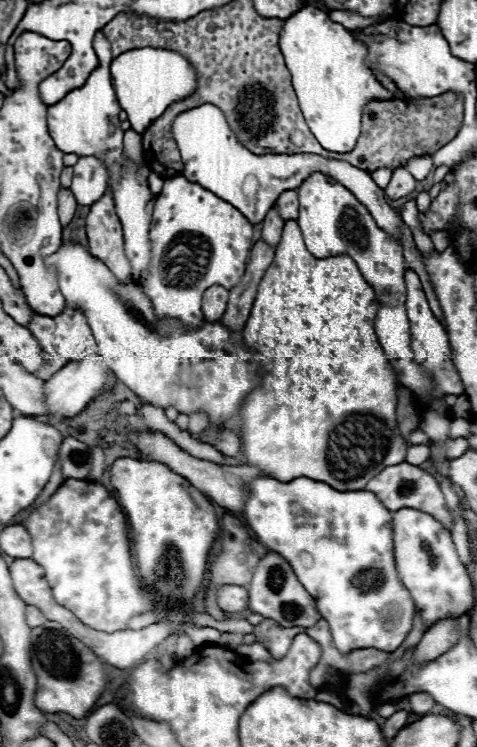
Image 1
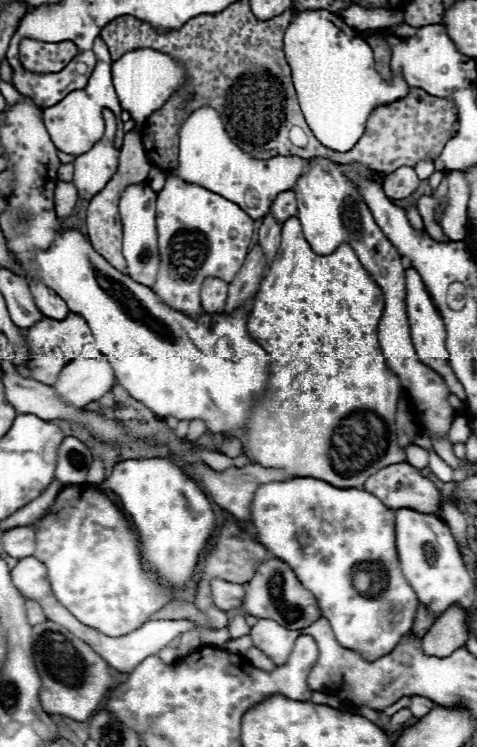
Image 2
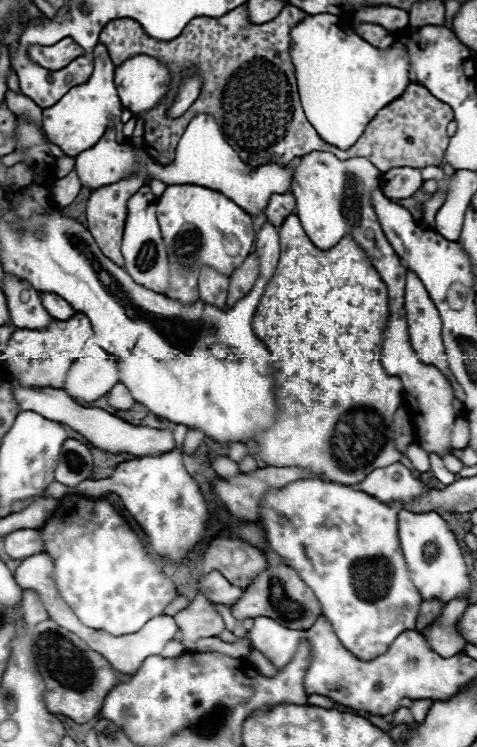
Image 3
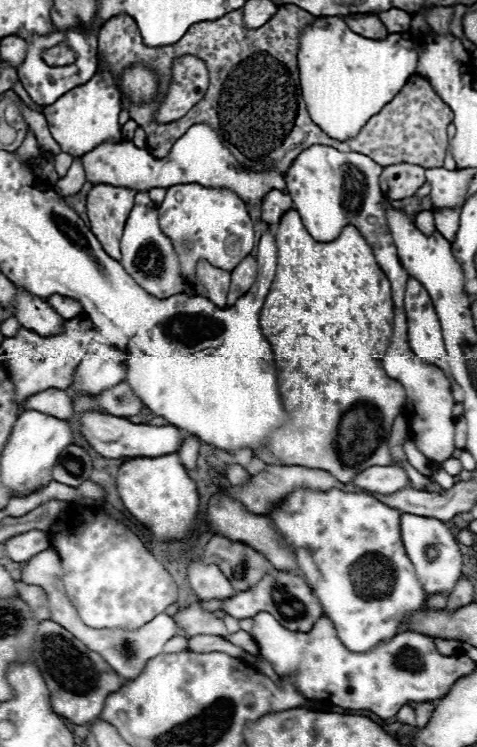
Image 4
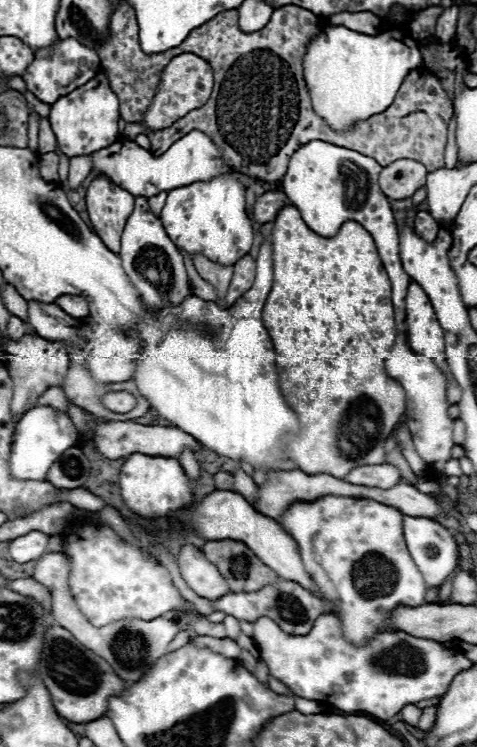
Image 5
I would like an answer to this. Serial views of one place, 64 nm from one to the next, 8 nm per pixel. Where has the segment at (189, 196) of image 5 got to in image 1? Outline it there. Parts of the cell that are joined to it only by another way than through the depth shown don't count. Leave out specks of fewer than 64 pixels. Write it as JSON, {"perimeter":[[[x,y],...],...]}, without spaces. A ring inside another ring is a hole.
{"perimeter":[[[174,176],[166,180],[162,192],[156,196],[150,238],[152,238],[152,270],[148,282],[144,282],[142,286],[148,298],[152,298],[156,314],[168,318],[180,318],[184,326],[200,326],[200,322],[204,322],[200,310],[202,292],[212,284],[232,288],[240,280],[240,274],[244,274],[244,266],[252,246],[252,224],[230,202],[224,202],[222,198],[208,192],[200,184],[188,182],[184,176]]]}

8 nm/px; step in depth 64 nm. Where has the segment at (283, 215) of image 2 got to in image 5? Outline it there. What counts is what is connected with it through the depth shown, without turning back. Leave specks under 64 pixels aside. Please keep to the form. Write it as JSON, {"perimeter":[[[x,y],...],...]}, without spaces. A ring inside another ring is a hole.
{"perimeter":[[[266,192],[266,194],[262,194],[256,200],[256,204],[254,204],[254,220],[258,224],[266,224],[266,222],[274,220],[276,214],[278,214],[278,210],[282,206],[286,206],[288,202],[290,200],[286,198],[284,192]]]}

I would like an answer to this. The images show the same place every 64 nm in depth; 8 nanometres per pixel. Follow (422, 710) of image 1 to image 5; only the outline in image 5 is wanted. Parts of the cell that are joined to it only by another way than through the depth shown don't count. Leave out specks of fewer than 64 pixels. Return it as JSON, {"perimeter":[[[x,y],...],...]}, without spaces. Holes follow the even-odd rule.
{"perimeter":[[[436,706],[424,708],[422,718],[420,718],[420,722],[418,722],[418,728],[422,728],[422,730],[432,730],[432,728],[434,728],[434,722],[436,722]]]}

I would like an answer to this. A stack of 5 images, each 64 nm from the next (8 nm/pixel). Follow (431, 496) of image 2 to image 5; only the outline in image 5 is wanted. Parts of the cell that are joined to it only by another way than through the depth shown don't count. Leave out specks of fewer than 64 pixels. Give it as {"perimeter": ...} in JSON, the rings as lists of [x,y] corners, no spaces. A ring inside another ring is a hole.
{"perimeter":[[[364,464],[364,466],[356,466],[348,472],[348,476],[344,478],[350,484],[358,484],[358,486],[370,486],[370,488],[392,488],[394,484],[402,482],[400,472],[396,470],[396,466],[388,466],[388,464]]]}

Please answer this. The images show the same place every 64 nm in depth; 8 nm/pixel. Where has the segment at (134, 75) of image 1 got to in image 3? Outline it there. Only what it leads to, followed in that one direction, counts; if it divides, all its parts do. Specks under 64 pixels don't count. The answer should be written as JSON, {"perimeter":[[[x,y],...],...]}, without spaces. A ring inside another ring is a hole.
{"perimeter":[[[140,54],[116,68],[114,82],[124,108],[138,114],[154,108],[162,100],[168,92],[170,74],[156,58]]]}

